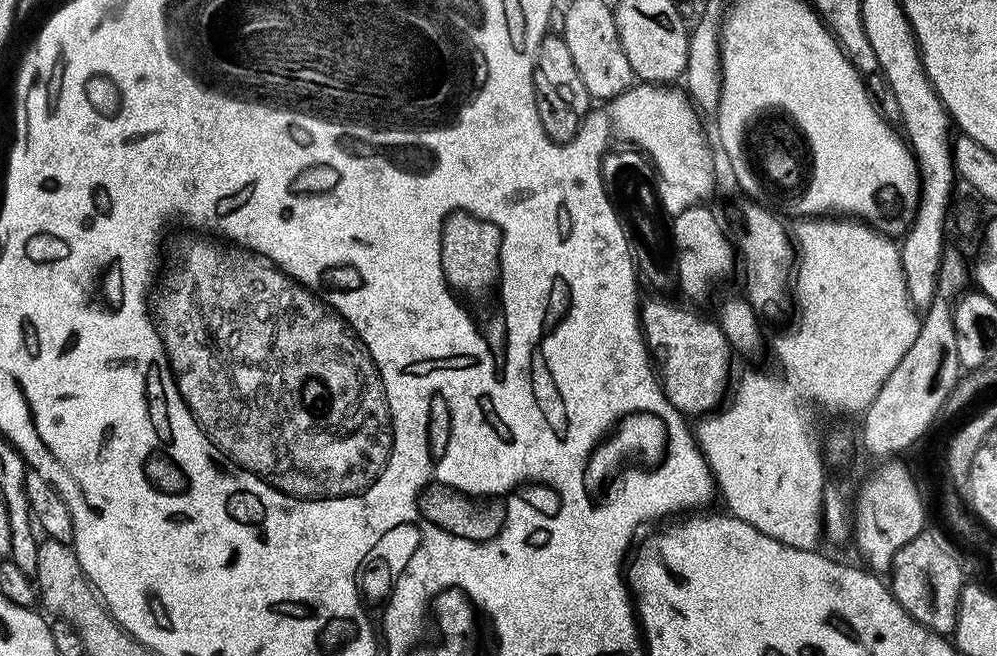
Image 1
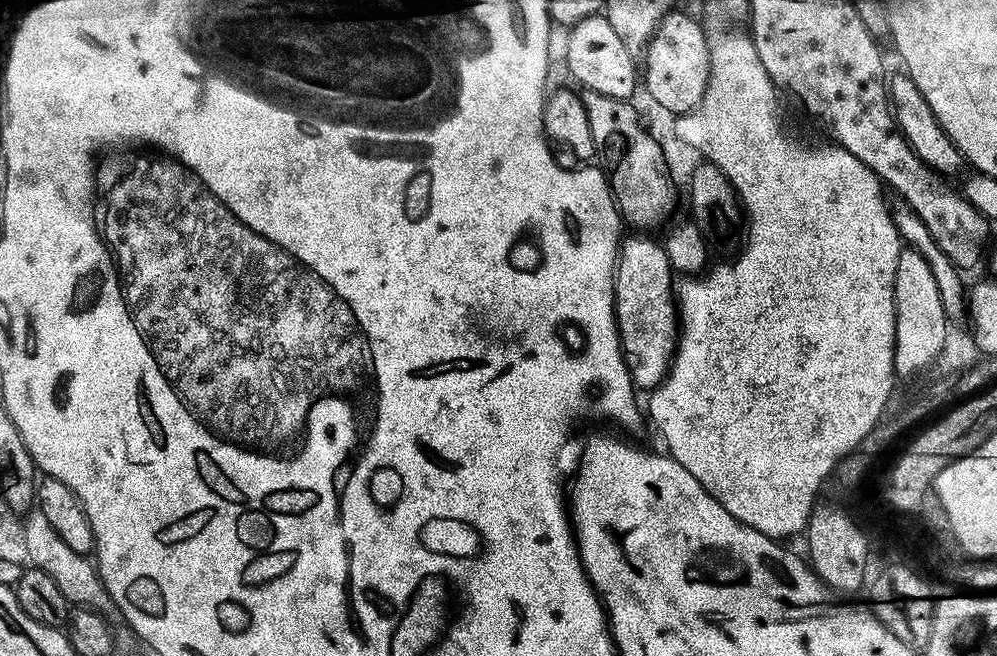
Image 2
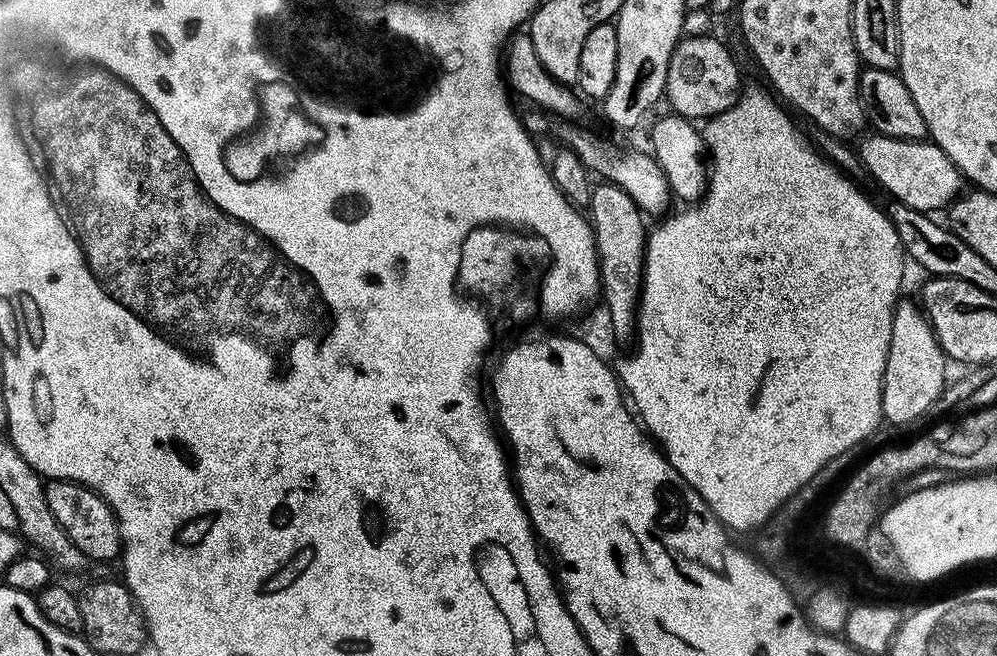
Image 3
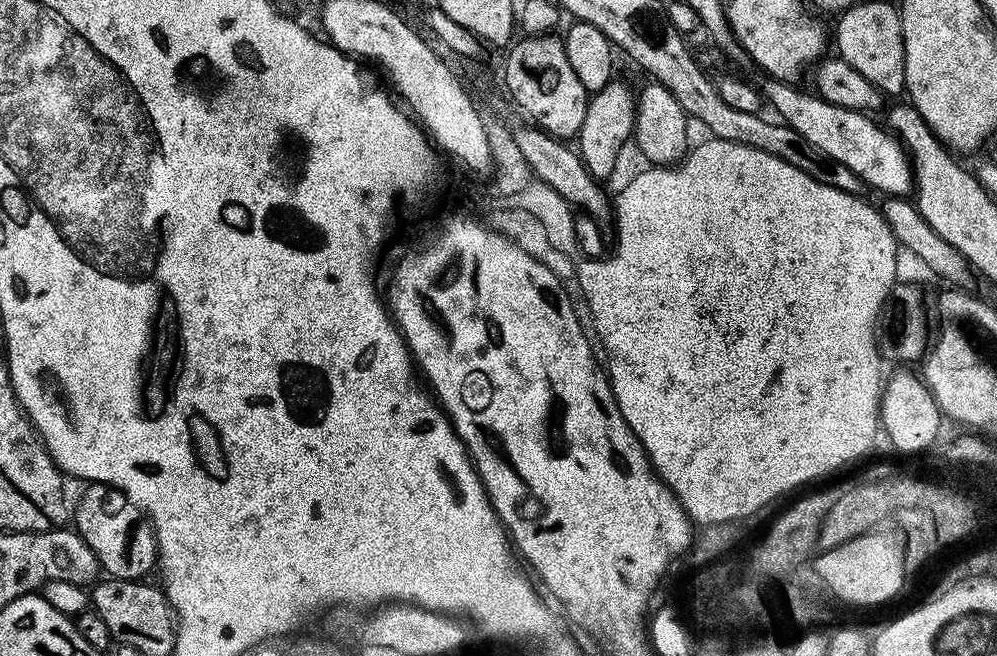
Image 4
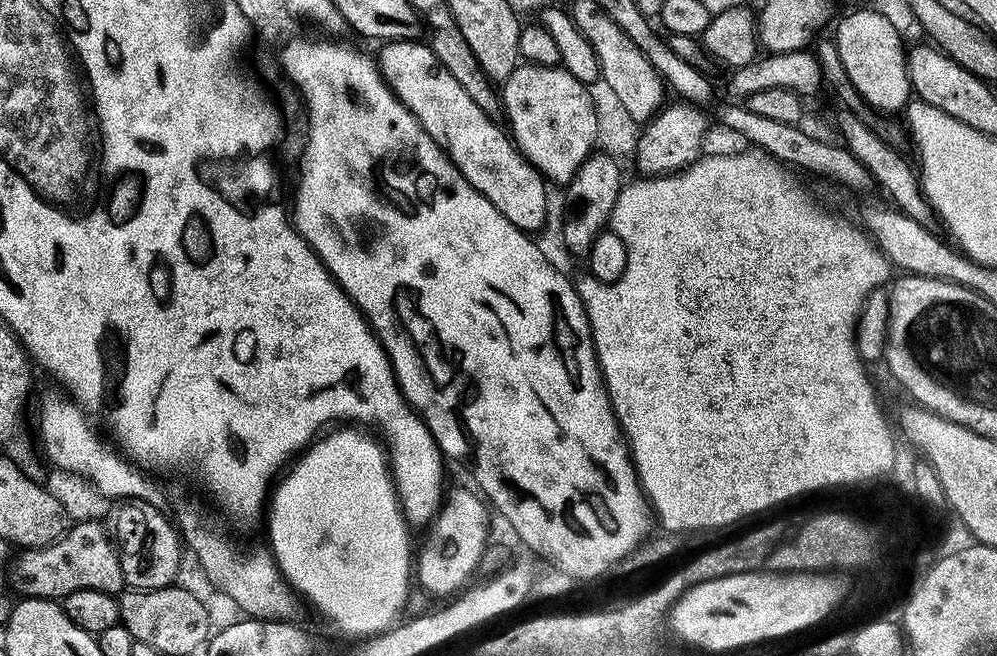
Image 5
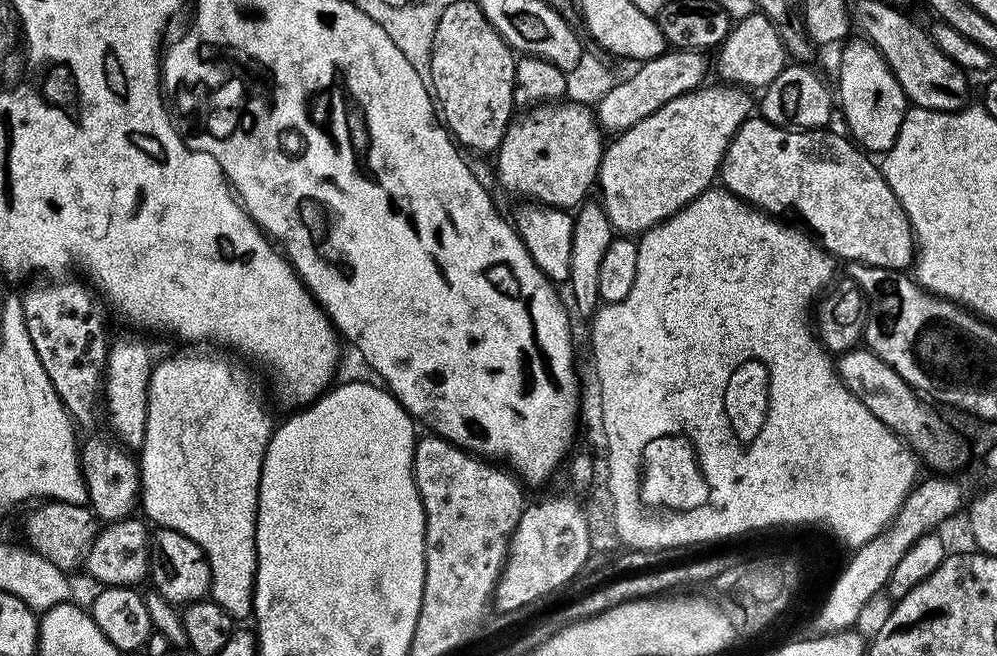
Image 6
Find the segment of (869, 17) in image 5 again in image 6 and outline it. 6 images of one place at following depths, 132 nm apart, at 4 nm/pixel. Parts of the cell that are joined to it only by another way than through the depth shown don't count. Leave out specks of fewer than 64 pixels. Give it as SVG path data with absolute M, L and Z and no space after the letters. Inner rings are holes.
M849 39L843 45L844 53L840 56L838 108L839 111L840 108L844 111L844 120L848 123L847 131L851 139L869 154L883 154L894 146L898 130L902 130L902 122L910 105L886 58L882 58L882 54L869 40L855 39Z

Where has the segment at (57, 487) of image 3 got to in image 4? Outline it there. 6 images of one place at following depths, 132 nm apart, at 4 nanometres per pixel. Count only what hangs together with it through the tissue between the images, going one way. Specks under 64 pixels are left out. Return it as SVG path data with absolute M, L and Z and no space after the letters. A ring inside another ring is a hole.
M89 483L88 488L80 496L80 501L74 504L74 528L94 550L101 569L113 580L144 580L147 572L157 567L158 553L156 551L156 531L152 529L152 523L144 515L142 509L134 506L126 494L119 492L117 488L109 488L107 484Z

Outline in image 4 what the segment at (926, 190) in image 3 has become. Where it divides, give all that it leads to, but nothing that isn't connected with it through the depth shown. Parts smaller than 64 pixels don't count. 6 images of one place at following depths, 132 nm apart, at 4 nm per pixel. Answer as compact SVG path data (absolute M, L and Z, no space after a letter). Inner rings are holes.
M765 77L764 82L760 84L761 95L774 106L780 114L779 119L798 131L804 139L813 147L818 149L824 155L834 161L844 163L845 166L857 177L861 178L864 184L869 188L874 188L882 192L884 196L903 196L905 197L914 186L914 177L912 174L911 160L909 160L906 151L901 146L899 140L885 127L875 124L867 113L846 110L845 107L834 106L833 103L826 103L824 99L815 93L802 92L796 90L791 83L787 81Z

